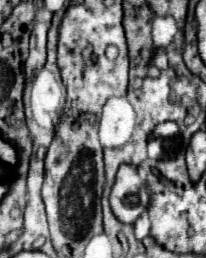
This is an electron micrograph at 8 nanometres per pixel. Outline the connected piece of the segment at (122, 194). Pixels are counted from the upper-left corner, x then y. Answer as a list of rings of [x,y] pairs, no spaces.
[[[128,164],[120,166],[110,192],[110,206],[114,216],[124,224],[134,224],[136,218],[146,210],[148,200],[148,188],[142,184],[136,168]]]

